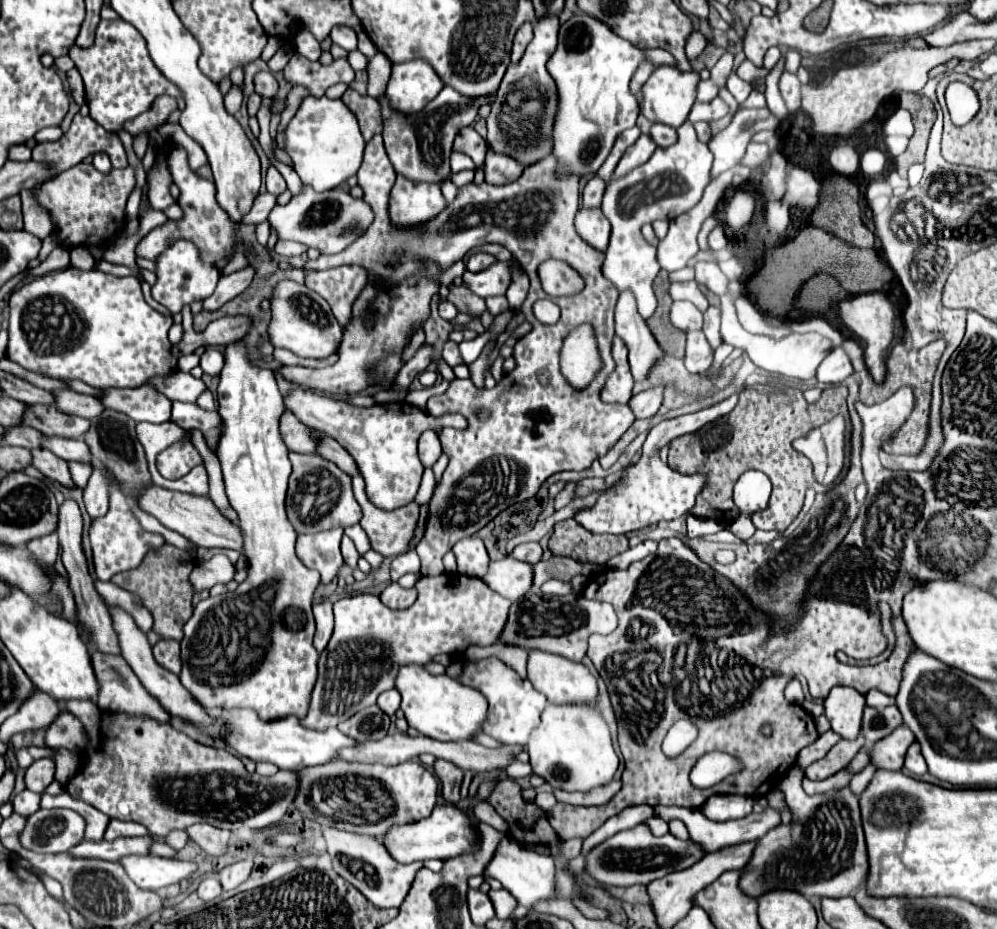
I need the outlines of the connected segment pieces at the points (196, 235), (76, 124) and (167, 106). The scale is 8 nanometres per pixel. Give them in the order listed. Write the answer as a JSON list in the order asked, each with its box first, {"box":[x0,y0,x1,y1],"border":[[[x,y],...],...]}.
[{"box":[136,145,236,265],"border":[[[176,145],[172,151],[170,151],[170,157],[168,157],[168,165],[170,165],[170,171],[172,171],[172,177],[174,177],[174,183],[178,185],[180,189],[180,199],[178,199],[178,205],[182,207],[182,217],[178,221],[166,221],[164,225],[160,227],[154,227],[136,247],[136,255],[142,257],[142,259],[148,259],[148,261],[156,261],[158,259],[158,253],[166,247],[172,245],[172,241],[176,239],[186,239],[186,241],[192,241],[194,245],[198,245],[198,251],[202,253],[202,261],[208,261],[210,265],[214,265],[216,261],[220,259],[226,259],[234,247],[234,241],[236,241],[236,229],[234,225],[230,225],[230,219],[226,217],[226,211],[218,205],[216,201],[216,189],[214,189],[214,183],[206,181],[206,179],[200,179],[196,175],[196,171],[190,169],[188,165],[188,157],[186,157],[186,151]]]},{"box":[32,113,128,171],"border":[[[78,113],[78,115],[74,115],[68,133],[64,133],[58,141],[54,141],[54,143],[50,145],[50,149],[42,149],[42,143],[38,143],[38,145],[32,149],[32,159],[34,159],[34,161],[52,161],[52,163],[56,163],[56,169],[58,169],[58,171],[66,171],[66,169],[78,165],[80,161],[84,161],[86,155],[94,155],[94,153],[98,153],[98,151],[106,151],[106,153],[110,155],[112,167],[116,167],[116,169],[128,167],[126,149],[124,149],[122,141],[118,139],[118,135],[116,135],[116,133],[106,133],[106,129],[102,129],[98,123],[94,123],[92,117],[82,117],[82,115]]]},{"box":[124,95,176,135],"border":[[[160,95],[156,97],[156,101],[152,103],[152,107],[148,111],[144,111],[142,115],[130,119],[124,123],[124,129],[130,131],[132,135],[140,133],[140,131],[150,131],[150,129],[156,129],[160,127],[162,123],[166,123],[168,115],[176,109],[176,99],[168,97],[168,95]]]}]

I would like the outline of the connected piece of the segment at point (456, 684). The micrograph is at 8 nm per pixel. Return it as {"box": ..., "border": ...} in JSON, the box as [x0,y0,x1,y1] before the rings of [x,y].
{"box":[394,665,488,741],"border":[[[406,665],[398,671],[394,687],[402,695],[400,709],[410,727],[418,729],[418,733],[438,739],[438,741],[458,741],[458,739],[472,739],[478,733],[480,725],[486,719],[488,703],[480,691],[462,685],[460,681],[448,675],[430,675],[420,665]]]}

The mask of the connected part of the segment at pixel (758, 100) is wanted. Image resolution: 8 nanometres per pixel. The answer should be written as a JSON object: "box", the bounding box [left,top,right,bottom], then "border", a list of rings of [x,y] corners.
{"box":[740,91,766,108],"border":[[[752,91],[748,97],[748,99],[741,104],[740,107],[755,107],[755,108],[763,108],[766,107],[766,99],[765,95],[763,93],[757,92],[757,91]]]}

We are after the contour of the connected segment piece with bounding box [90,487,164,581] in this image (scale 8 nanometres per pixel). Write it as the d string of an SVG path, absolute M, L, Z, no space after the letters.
M110 489L110 509L106 517L96 519L90 529L90 543L92 543L92 555L94 555L94 569L100 581L110 581L112 575L134 569L142 563L144 555L150 549L158 549L164 545L164 539L158 533L150 533L142 529L138 519L134 517L128 499L120 493L120 489Z

